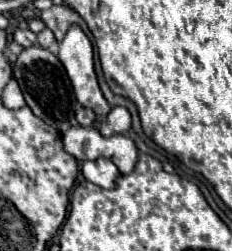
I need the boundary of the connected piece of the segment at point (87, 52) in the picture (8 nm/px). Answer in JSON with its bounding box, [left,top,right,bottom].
[59,25,111,117]

